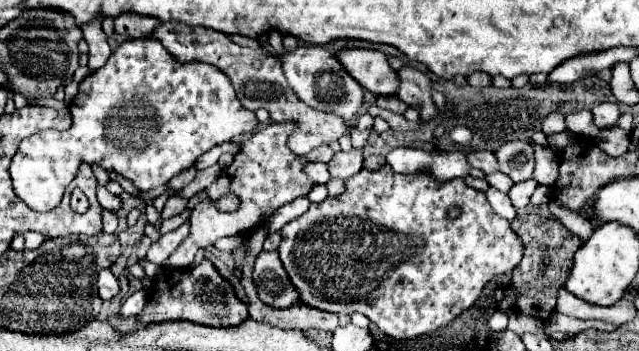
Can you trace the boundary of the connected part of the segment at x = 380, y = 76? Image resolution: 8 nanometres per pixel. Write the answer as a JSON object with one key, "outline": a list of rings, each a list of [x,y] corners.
{"outline":[[[342,49],[338,59],[344,69],[370,93],[394,95],[398,91],[398,75],[390,67],[386,55],[376,49]]]}

